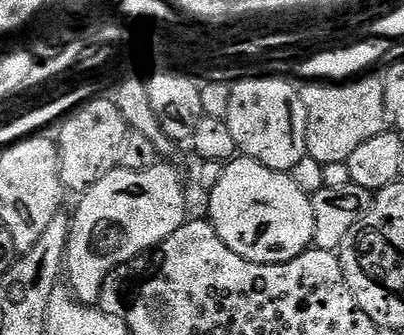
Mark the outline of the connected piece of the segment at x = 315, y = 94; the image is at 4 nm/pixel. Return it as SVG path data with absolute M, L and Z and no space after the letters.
M374 75L350 79L345 83L306 83L301 86L304 111L308 111L306 156L316 159L316 163L322 166L345 162L348 155L356 151L356 147L376 135L387 132L384 80L381 76L370 76Z

